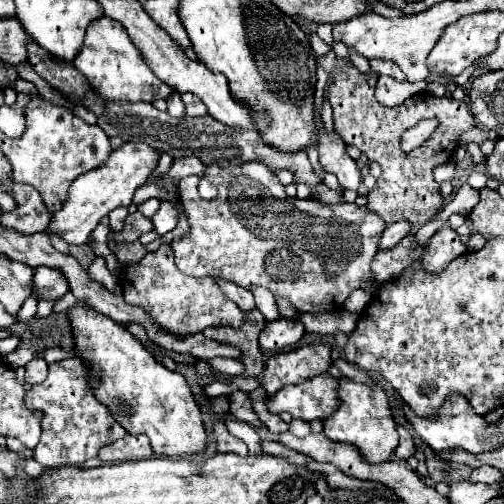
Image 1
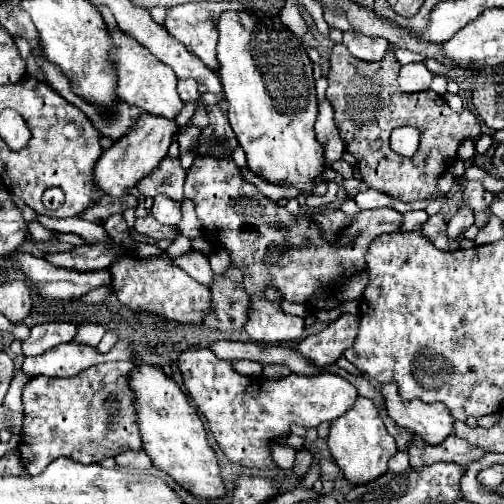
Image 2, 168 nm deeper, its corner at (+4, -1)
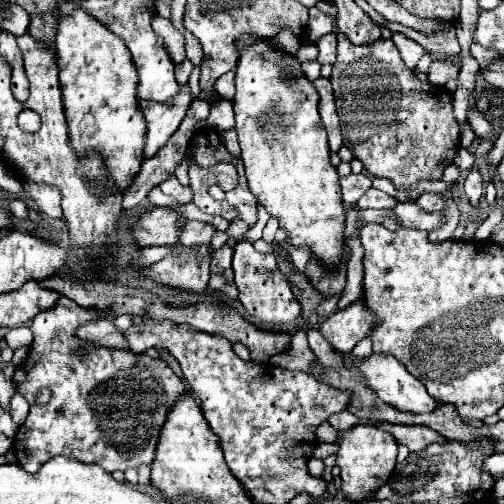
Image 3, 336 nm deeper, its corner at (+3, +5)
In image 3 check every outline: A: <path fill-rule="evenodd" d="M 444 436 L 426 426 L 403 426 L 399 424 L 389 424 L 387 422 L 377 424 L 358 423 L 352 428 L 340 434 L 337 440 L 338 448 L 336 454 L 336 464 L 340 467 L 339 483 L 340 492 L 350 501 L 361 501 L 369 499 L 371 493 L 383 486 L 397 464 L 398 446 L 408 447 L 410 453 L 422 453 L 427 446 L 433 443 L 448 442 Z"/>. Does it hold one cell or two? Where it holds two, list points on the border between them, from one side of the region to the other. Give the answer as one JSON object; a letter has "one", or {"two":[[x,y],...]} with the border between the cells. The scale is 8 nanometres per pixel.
{"A":{"two":[[375,424],[385,429],[399,444]]}}

